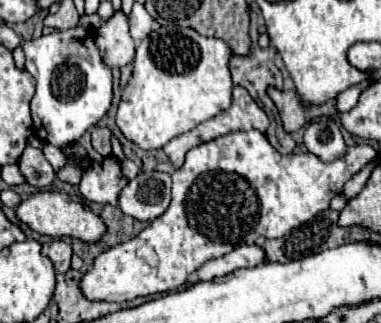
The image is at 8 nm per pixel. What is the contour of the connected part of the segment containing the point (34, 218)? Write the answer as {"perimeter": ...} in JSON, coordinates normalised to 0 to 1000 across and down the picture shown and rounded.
{"perimeter":[[[105,588],[105,594],[79,601],[42,638],[42,669],[47,669],[47,681],[68,687],[84,712],[136,731],[136,737],[184,731],[184,737],[205,737],[215,749],[252,749],[268,737],[268,724],[278,712],[273,687],[215,625],[215,613],[184,607],[184,601],[168,601],[152,588]]]}

